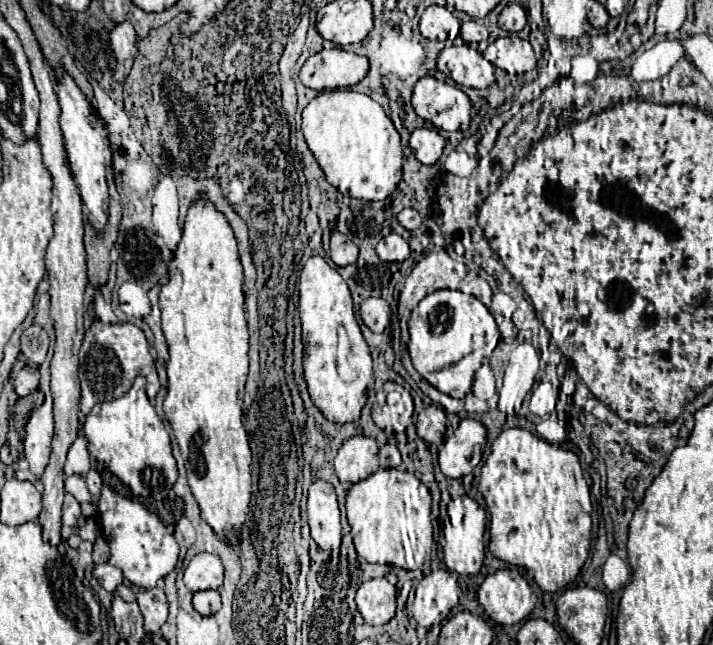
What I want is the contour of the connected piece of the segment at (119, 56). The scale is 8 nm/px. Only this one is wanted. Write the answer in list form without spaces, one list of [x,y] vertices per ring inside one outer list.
[[[130,22],[118,24],[110,34],[110,42],[112,42],[114,58],[116,58],[114,80],[122,84],[126,80],[126,76],[130,74],[130,68],[132,68],[132,62],[134,62],[134,56],[136,56],[138,38],[136,38],[134,26]]]

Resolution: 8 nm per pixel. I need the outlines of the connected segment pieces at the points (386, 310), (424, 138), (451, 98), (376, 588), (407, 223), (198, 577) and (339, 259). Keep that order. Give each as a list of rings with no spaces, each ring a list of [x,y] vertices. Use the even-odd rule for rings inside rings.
[[[368,298],[360,304],[360,316],[372,332],[380,334],[390,324],[390,306],[384,298]]]
[[[418,128],[410,136],[410,148],[418,162],[434,164],[444,150],[444,138],[438,134],[438,130]]]
[[[432,76],[420,78],[412,94],[414,112],[440,130],[466,130],[470,124],[470,98],[458,88]]]
[[[386,576],[372,578],[358,588],[356,604],[368,624],[386,624],[396,612],[396,588]]]
[[[404,208],[400,214],[398,214],[398,222],[406,228],[406,230],[416,230],[422,222],[420,214],[414,210],[414,208]]]
[[[200,552],[196,554],[186,572],[184,572],[184,584],[188,586],[190,592],[200,592],[200,590],[218,590],[222,584],[224,576],[224,566],[222,560],[216,554]]]
[[[334,232],[330,238],[330,260],[336,266],[348,266],[356,264],[356,258],[358,258],[358,246],[344,234]]]

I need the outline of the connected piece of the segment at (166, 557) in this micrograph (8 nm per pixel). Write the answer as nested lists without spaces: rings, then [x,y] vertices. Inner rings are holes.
[[[82,476],[67,477],[64,486],[66,492],[70,492],[80,504],[92,502],[96,506],[102,524],[102,536],[108,538],[110,544],[110,564],[120,568],[124,572],[124,578],[128,578],[134,586],[150,590],[176,568],[180,554],[178,542],[174,534],[160,522],[160,518],[154,512],[150,512],[146,506],[126,496],[120,496],[116,490],[112,490],[106,484],[102,484],[100,488],[98,500],[92,500],[88,484]]]

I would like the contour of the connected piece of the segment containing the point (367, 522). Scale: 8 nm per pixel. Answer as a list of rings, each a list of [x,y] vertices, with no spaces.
[[[380,468],[368,478],[352,484],[346,496],[348,524],[359,558],[416,570],[428,558],[432,546],[432,497],[427,487],[410,472]]]

